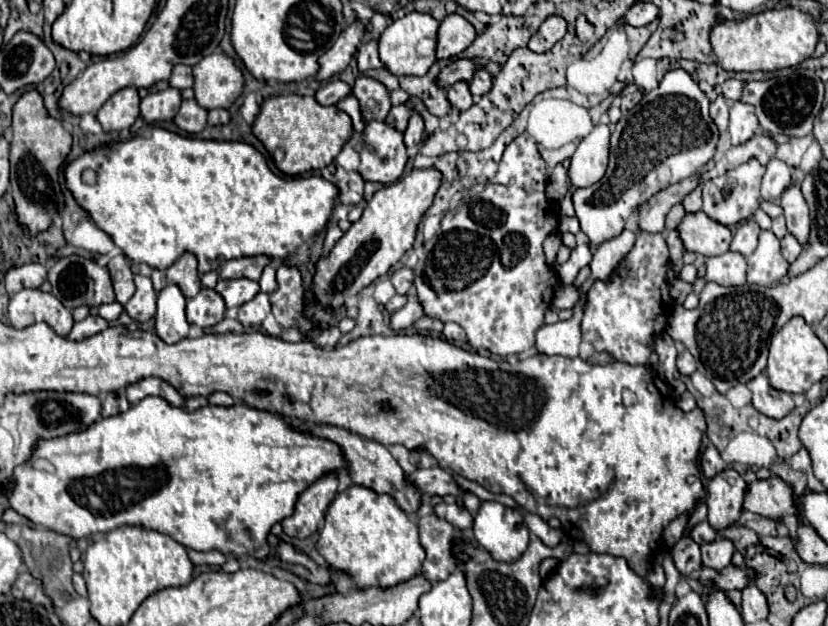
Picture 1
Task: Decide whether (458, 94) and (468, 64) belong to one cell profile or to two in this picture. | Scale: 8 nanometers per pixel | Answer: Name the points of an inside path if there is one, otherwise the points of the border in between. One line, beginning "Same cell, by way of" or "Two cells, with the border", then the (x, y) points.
Two cells, with the border (446, 90), (449, 87), (451, 87), (451, 85), (457, 83), (457, 81), (468, 82)

